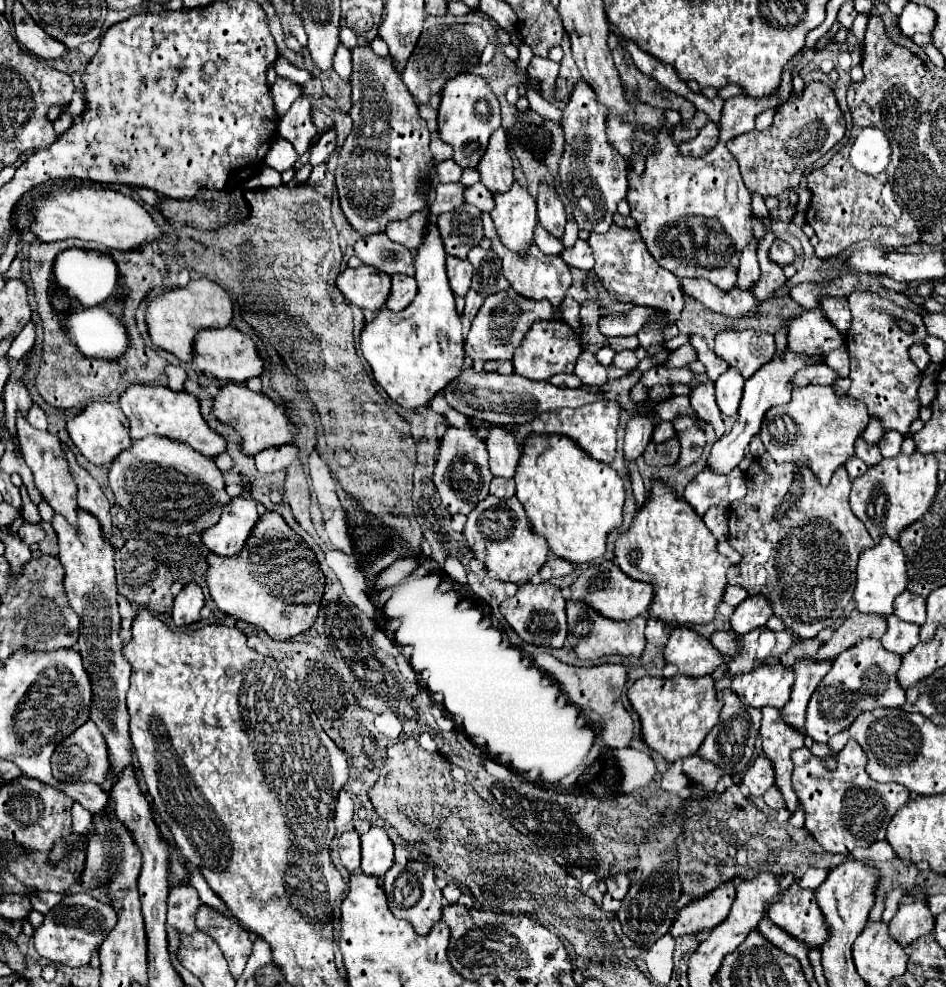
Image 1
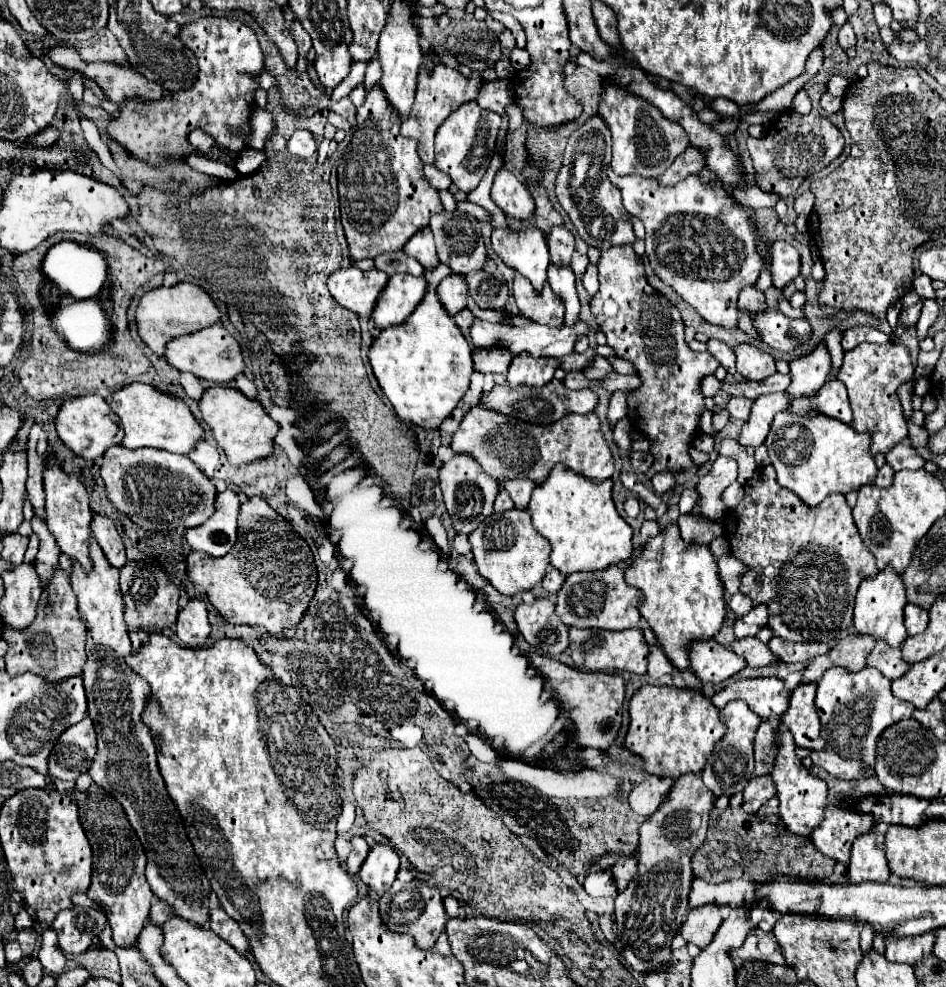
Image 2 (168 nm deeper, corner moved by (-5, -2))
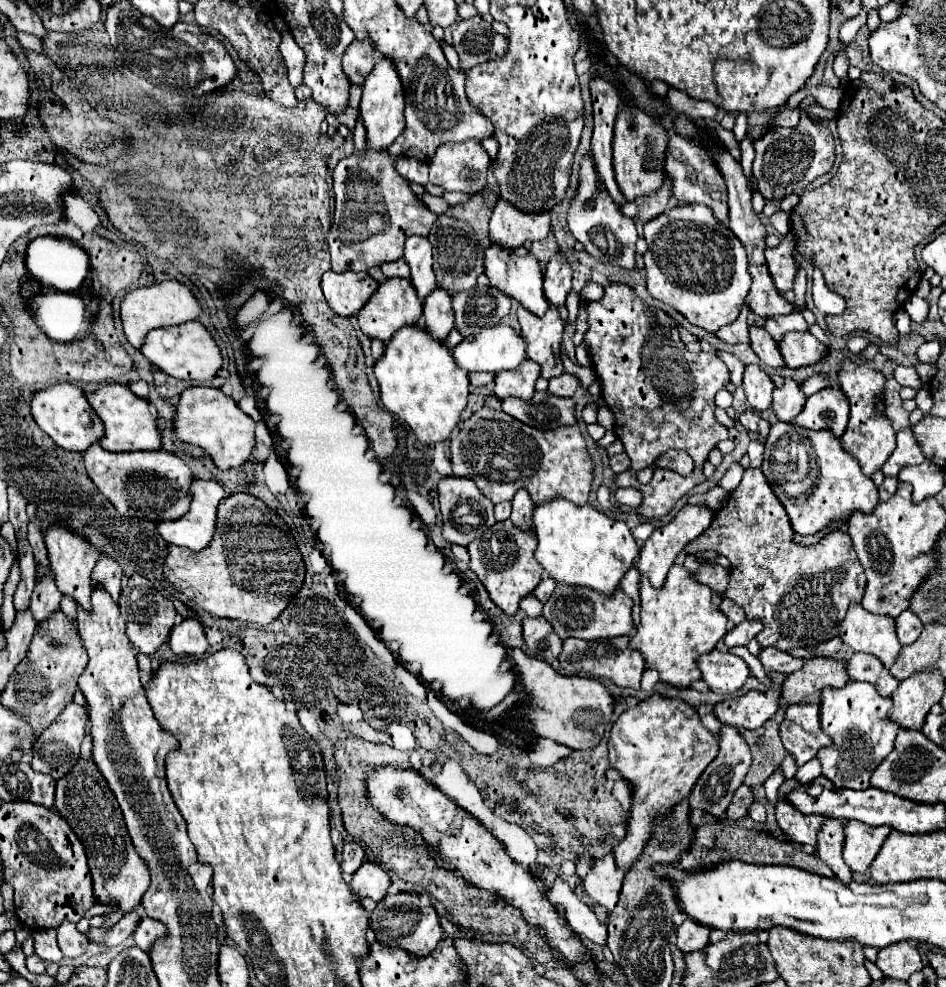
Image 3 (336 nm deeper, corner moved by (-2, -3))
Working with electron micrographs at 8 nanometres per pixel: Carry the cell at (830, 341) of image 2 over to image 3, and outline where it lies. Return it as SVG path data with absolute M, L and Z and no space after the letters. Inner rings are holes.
M815 374L815 376L811 376L811 378L807 378L803 384L801 384L801 390L805 392L805 396L811 396L813 392L817 392L817 390L821 390L821 388L825 388L825 386L829 386L829 378L827 378L827 374Z

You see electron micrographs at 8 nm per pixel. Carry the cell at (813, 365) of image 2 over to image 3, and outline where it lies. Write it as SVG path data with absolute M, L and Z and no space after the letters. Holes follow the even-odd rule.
M793 378L785 380L785 386L775 388L773 392L773 410L779 420L793 422L793 418L803 410L807 396L801 392L801 384Z

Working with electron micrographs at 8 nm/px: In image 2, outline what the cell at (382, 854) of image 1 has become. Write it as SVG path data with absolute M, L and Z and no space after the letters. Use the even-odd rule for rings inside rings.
M376 843L370 849L370 853L368 853L358 875L366 887L384 893L394 883L398 867L400 867L398 853L390 845Z

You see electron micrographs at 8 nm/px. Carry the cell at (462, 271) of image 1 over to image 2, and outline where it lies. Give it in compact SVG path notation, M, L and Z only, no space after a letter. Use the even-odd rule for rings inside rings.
M462 275L446 277L436 287L436 295L438 295L442 307L446 307L448 315L456 315L458 311L462 311L466 307L466 295L468 295L466 279Z

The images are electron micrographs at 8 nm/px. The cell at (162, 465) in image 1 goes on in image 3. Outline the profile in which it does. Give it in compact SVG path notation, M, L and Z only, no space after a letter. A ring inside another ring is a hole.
M93 444L85 454L85 468L97 490L117 508L121 516L141 520L177 520L189 512L193 474L189 466L167 450L155 452L123 452L115 454Z

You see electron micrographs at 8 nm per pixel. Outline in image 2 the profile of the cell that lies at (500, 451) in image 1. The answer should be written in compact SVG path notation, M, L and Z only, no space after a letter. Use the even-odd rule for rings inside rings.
M510 479L510 481L504 483L504 489L510 493L516 509L526 509L528 507L534 487L536 487L536 483L530 481L530 479Z

